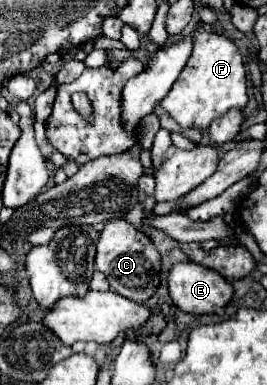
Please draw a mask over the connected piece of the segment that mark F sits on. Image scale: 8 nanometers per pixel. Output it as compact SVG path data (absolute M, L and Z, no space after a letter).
M197 33L189 63L173 83L171 93L161 101L161 107L183 127L209 127L215 117L221 117L231 107L243 109L247 105L247 73L243 55L237 45L215 33Z

